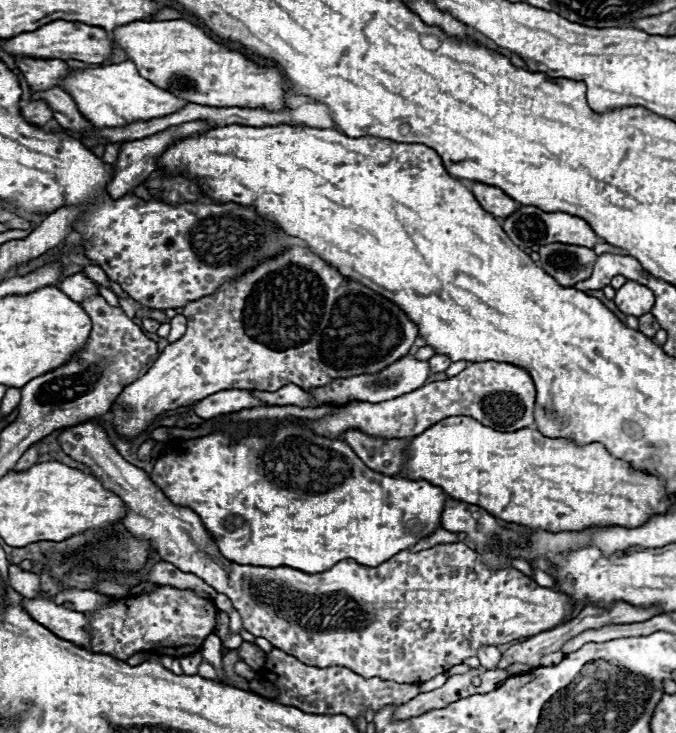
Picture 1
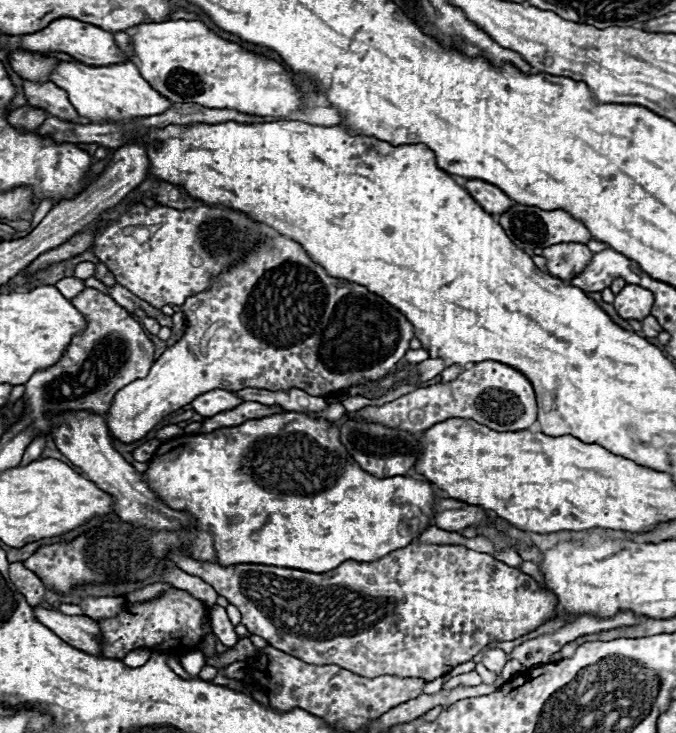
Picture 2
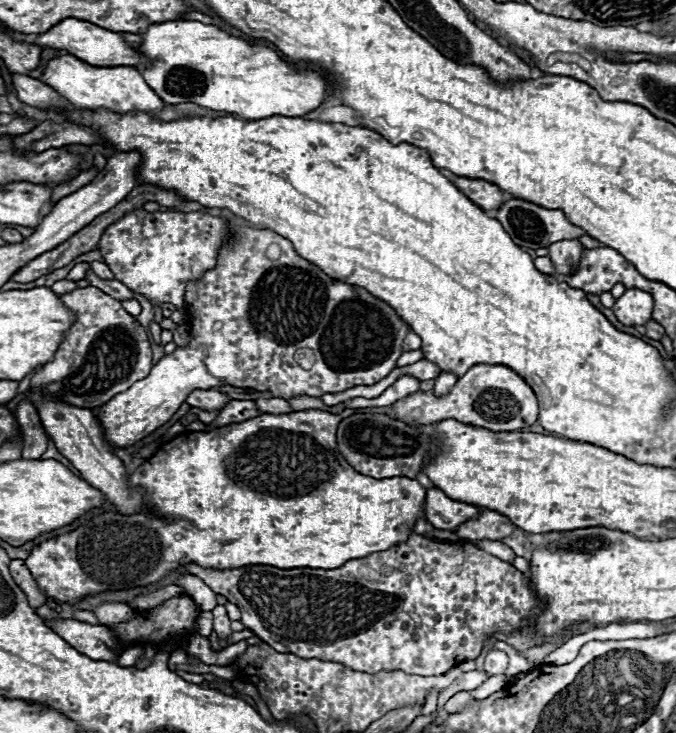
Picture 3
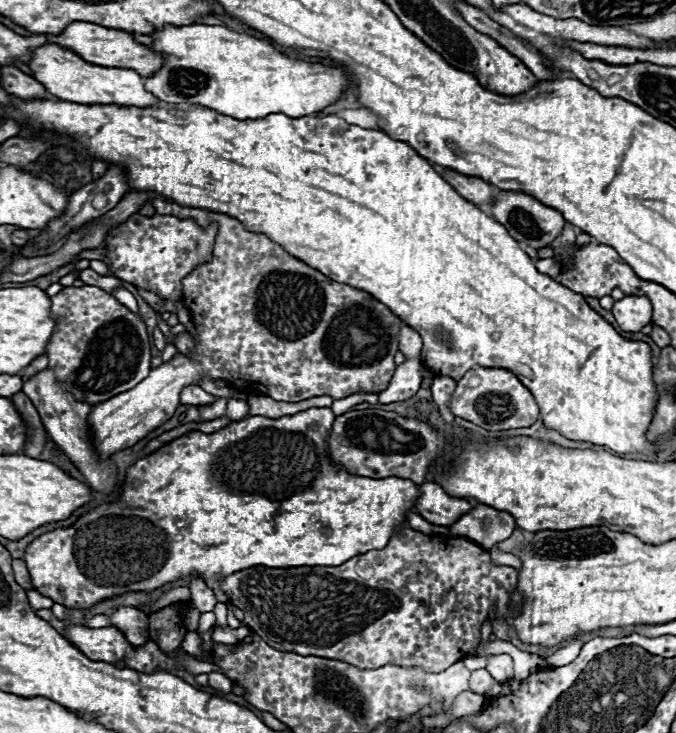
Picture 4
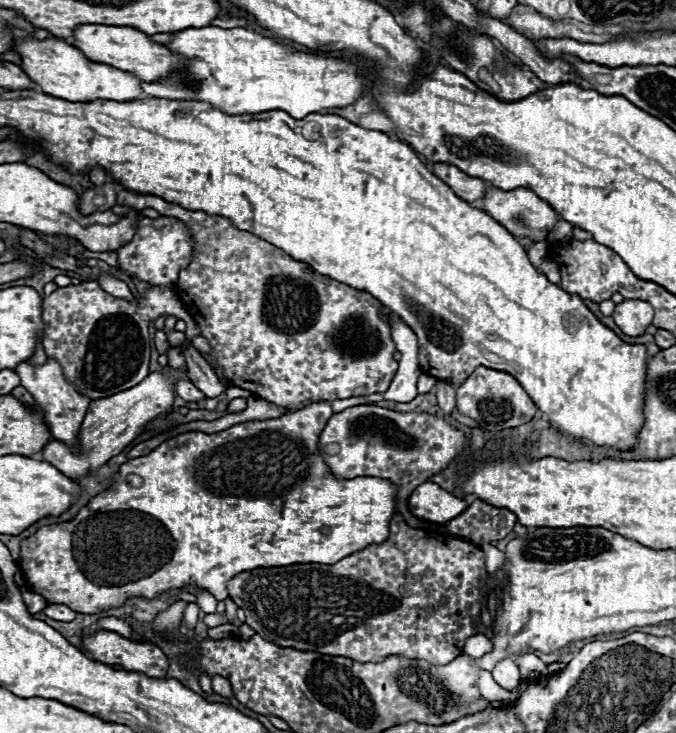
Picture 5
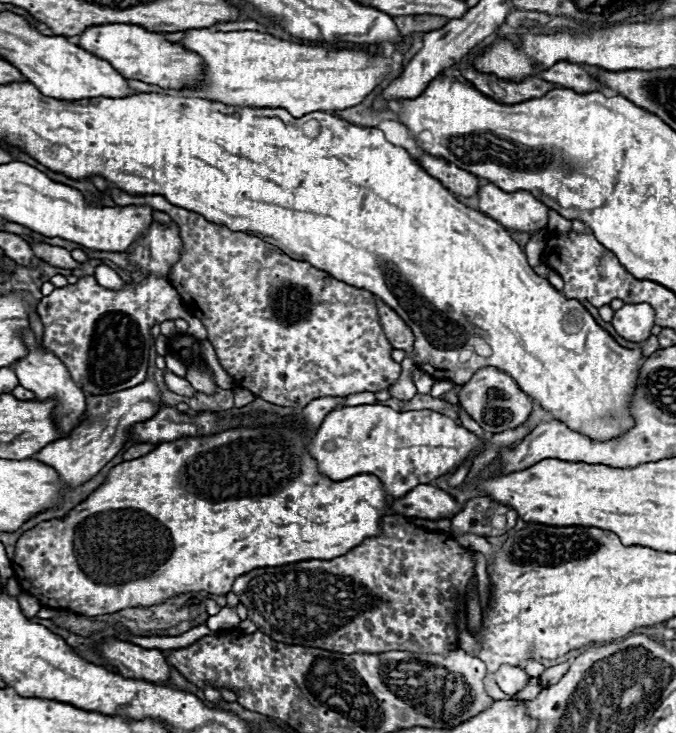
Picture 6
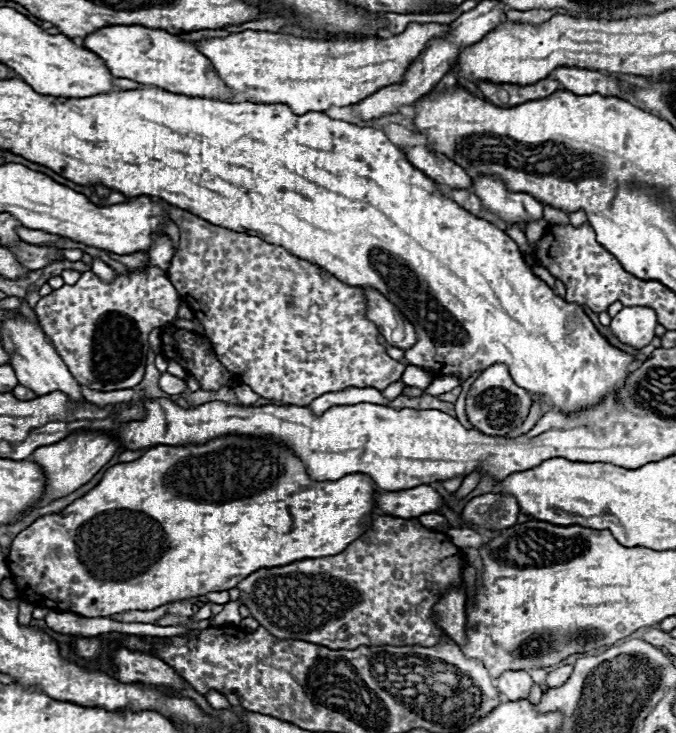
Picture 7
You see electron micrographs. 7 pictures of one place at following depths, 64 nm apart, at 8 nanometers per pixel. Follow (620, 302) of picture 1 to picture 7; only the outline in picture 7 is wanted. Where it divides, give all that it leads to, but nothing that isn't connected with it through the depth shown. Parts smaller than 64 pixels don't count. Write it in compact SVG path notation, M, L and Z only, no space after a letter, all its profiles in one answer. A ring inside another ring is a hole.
M632 306L632 308L622 308L612 318L610 330L622 344L640 350L652 342L656 324L658 322L652 308Z

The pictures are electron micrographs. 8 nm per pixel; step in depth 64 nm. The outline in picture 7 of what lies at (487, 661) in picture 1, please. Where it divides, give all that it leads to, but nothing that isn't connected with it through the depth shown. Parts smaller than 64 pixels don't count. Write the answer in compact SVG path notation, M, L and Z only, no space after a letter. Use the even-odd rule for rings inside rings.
M504 672L504 676L494 680L494 684L510 702L528 700L530 690L534 686L528 672Z

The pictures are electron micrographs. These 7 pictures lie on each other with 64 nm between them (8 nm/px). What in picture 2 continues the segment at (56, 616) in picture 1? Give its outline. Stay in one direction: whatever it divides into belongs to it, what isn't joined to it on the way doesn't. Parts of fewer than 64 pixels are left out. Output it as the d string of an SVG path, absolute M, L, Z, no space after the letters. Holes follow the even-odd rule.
M36 606L34 614L44 626L48 626L70 646L92 656L102 656L102 632L92 618L66 616L60 610L46 610L42 606Z

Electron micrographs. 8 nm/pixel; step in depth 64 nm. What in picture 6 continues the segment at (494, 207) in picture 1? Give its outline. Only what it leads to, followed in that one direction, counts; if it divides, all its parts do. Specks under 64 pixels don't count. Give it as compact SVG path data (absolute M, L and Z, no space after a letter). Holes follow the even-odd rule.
M422 152L422 156L418 156L416 160L430 176L438 178L442 182L442 186L446 186L450 192L454 192L458 196L476 196L480 180L476 176L472 176L470 172L446 162L444 158L434 158L426 152Z

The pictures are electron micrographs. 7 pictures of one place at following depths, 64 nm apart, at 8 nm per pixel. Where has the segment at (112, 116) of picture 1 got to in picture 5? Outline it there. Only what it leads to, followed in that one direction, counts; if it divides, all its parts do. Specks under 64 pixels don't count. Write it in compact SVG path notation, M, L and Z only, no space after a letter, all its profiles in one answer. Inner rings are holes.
M26 34L24 38L14 38L12 50L20 56L22 70L48 96L62 98L68 102L88 102L98 98L104 98L104 100L148 98L144 92L140 92L140 80L136 76L122 72L114 66L88 60L76 46L70 46L62 38L52 36L46 40L38 40L34 34Z

